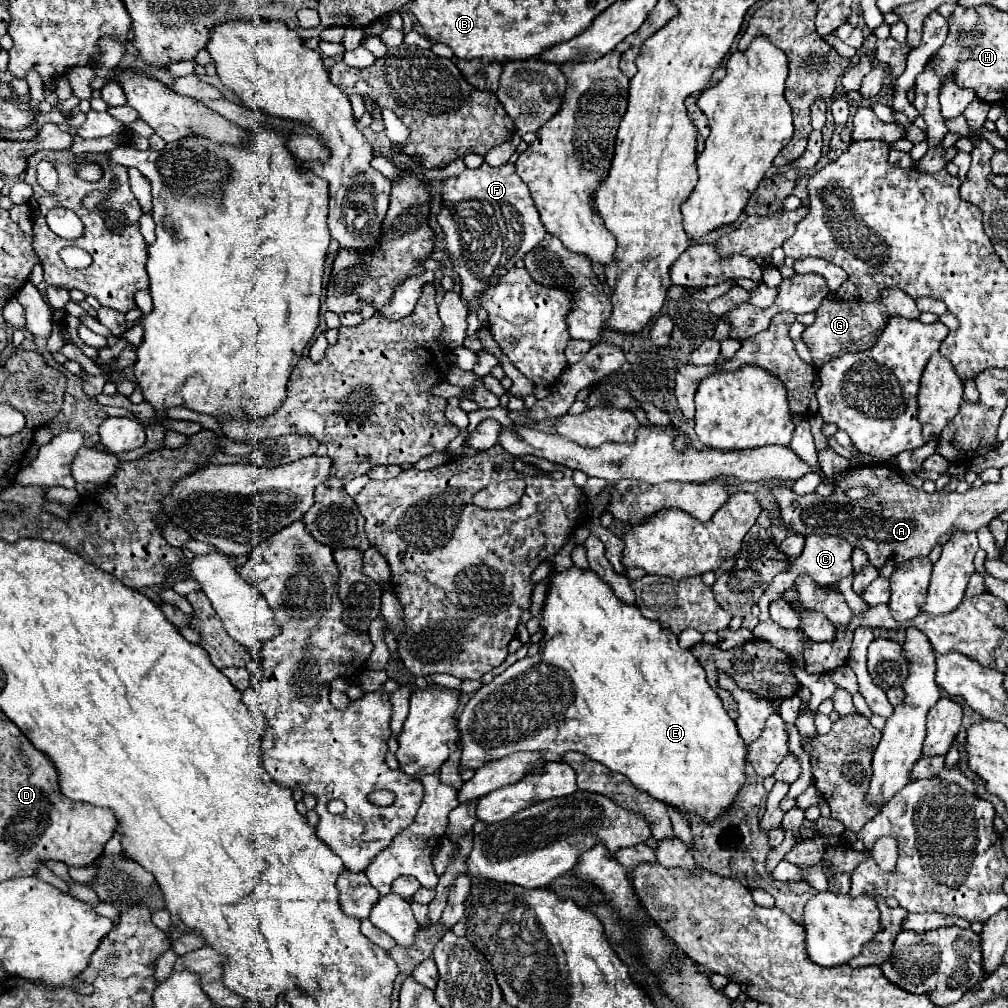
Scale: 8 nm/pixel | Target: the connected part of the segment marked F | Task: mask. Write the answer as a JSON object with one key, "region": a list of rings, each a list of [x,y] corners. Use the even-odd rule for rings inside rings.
{"region":[[[481,164],[475,170],[465,168],[459,176],[441,180],[441,210],[437,224],[445,234],[445,250],[451,256],[459,276],[461,300],[473,308],[473,300],[495,286],[527,252],[531,252],[547,234],[527,184],[517,176],[515,164],[493,168]]]}

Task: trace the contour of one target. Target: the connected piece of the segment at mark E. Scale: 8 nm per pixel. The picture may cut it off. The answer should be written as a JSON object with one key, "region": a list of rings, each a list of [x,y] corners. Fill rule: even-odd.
{"region":[[[573,566],[561,574],[553,572],[549,576],[549,580],[551,580],[551,590],[549,590],[545,606],[543,606],[541,624],[545,628],[545,636],[541,640],[539,660],[543,664],[555,666],[555,668],[515,668],[511,674],[513,684],[499,684],[499,676],[495,676],[495,680],[491,684],[483,686],[481,690],[475,692],[475,696],[467,702],[463,714],[457,720],[459,730],[463,734],[463,738],[461,738],[461,744],[463,744],[461,768],[477,770],[487,762],[501,760],[501,758],[511,756],[515,752],[543,752],[545,762],[565,762],[563,756],[573,750],[573,752],[581,752],[581,754],[589,756],[595,762],[601,762],[611,772],[619,772],[619,774],[627,776],[629,782],[637,790],[647,792],[649,796],[653,796],[653,798],[657,798],[657,800],[661,800],[673,808],[679,808],[685,814],[693,812],[697,818],[705,820],[707,824],[713,824],[713,820],[717,822],[721,818],[721,814],[725,812],[725,808],[729,808],[735,802],[735,798],[737,798],[737,794],[745,782],[747,746],[739,738],[735,722],[725,712],[721,700],[717,698],[717,692],[709,686],[709,682],[705,678],[705,670],[701,668],[697,658],[691,654],[691,650],[683,650],[677,644],[677,636],[673,632],[665,632],[665,628],[653,624],[653,620],[645,620],[641,616],[641,612],[637,612],[637,606],[627,606],[621,600],[617,600],[617,596],[609,588],[609,584],[601,582],[601,578],[595,572],[591,572],[591,570],[585,572],[585,570],[579,570],[577,566]]]}

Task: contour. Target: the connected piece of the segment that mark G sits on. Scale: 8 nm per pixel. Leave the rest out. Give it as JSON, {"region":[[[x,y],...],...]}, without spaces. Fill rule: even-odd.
{"region":[[[889,288],[881,292],[881,298],[877,302],[865,302],[865,300],[837,300],[837,298],[825,298],[823,304],[817,308],[817,318],[811,326],[803,332],[803,342],[807,344],[813,364],[821,368],[829,360],[839,358],[845,352],[861,352],[875,344],[879,332],[883,332],[887,318],[901,316],[901,318],[919,318],[919,310],[915,306],[915,300],[907,296],[905,292],[897,288]]]}

